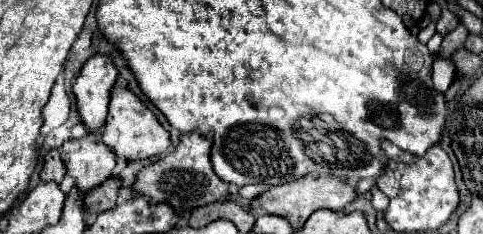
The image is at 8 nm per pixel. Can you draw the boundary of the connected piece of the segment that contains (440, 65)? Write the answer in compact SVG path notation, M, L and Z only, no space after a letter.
M434 56L434 64L432 64L432 80L434 80L434 88L446 92L452 82L456 78L456 66L452 62L452 58L442 58L442 56Z

